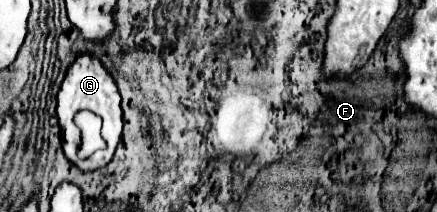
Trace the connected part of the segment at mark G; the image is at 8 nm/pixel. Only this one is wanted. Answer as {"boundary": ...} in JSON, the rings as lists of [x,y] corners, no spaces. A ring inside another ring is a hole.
{"boundary":[[[82,54],[82,56],[76,58],[76,62],[70,66],[70,70],[68,70],[68,74],[62,82],[62,88],[58,92],[58,120],[60,120],[60,126],[74,126],[72,118],[78,110],[90,110],[104,120],[102,138],[106,140],[106,150],[96,152],[86,160],[76,160],[76,148],[74,146],[68,146],[68,148],[64,146],[64,154],[82,172],[94,172],[94,170],[104,168],[112,160],[114,150],[116,150],[116,146],[120,142],[120,136],[122,136],[124,120],[122,120],[122,108],[120,108],[120,94],[118,94],[118,88],[116,88],[112,76],[108,74],[108,70],[104,70],[100,66],[100,62],[96,62],[96,58],[92,58],[88,54]]]}

